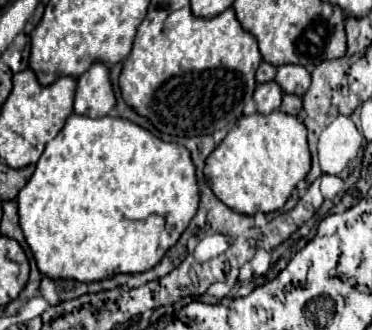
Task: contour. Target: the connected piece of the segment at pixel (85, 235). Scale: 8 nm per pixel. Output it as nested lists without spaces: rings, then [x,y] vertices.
[[[72,113],[66,119],[64,129],[46,145],[40,161],[36,163],[36,171],[30,177],[30,181],[24,185],[24,189],[18,195],[18,213],[20,213],[20,227],[24,231],[24,237],[36,257],[40,273],[52,277],[52,279],[76,279],[76,281],[100,281],[118,273],[142,273],[152,269],[164,253],[180,239],[180,235],[188,229],[188,223],[192,221],[192,215],[196,215],[196,207],[200,205],[200,191],[198,191],[198,179],[196,179],[196,165],[190,157],[190,151],[184,145],[162,141],[148,129],[122,119],[122,117],[86,117]]]

